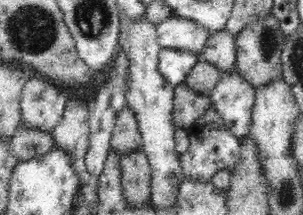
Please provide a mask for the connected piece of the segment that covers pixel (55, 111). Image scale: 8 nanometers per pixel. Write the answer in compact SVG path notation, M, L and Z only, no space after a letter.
M43 76L29 78L22 88L20 100L22 120L27 127L53 132L67 102L63 87Z

